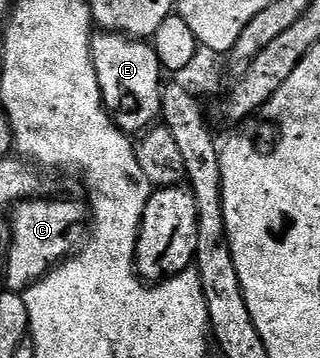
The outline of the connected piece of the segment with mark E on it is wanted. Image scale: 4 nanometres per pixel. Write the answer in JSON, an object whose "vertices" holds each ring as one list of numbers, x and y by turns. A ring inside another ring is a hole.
{"vertices":[[100,31,91,38,91,61,97,70,103,105,122,132,142,134,160,119,165,69,159,65,155,49,150,43,132,40,130,36,121,36,118,32]]}

